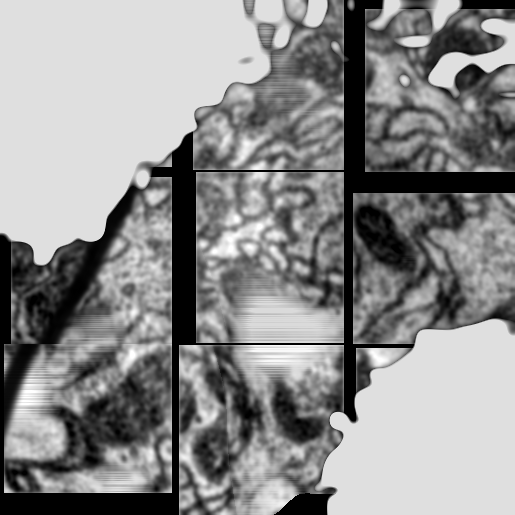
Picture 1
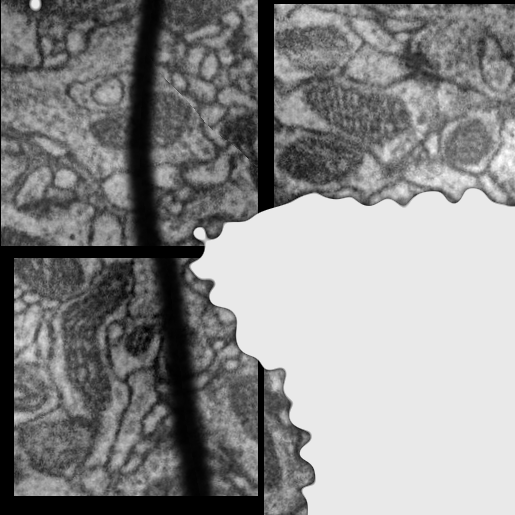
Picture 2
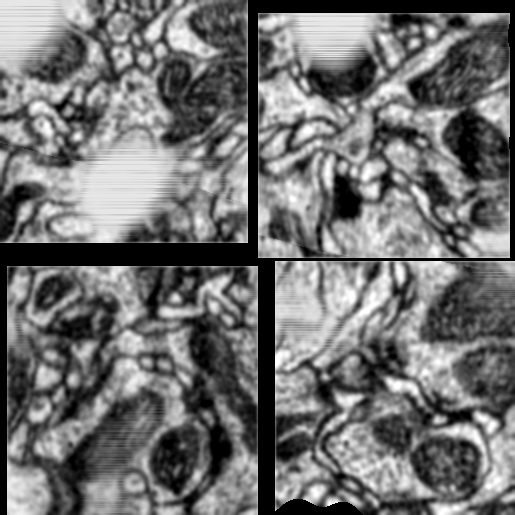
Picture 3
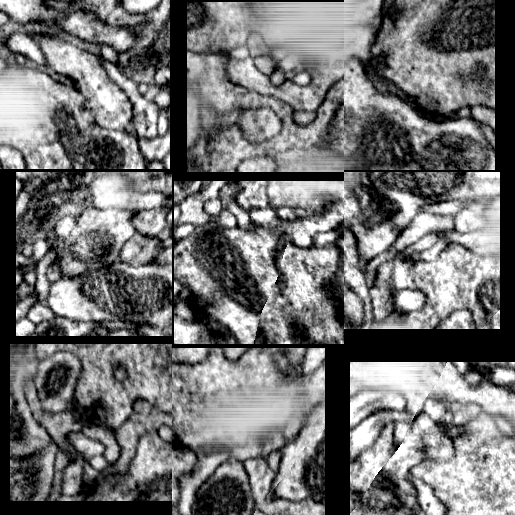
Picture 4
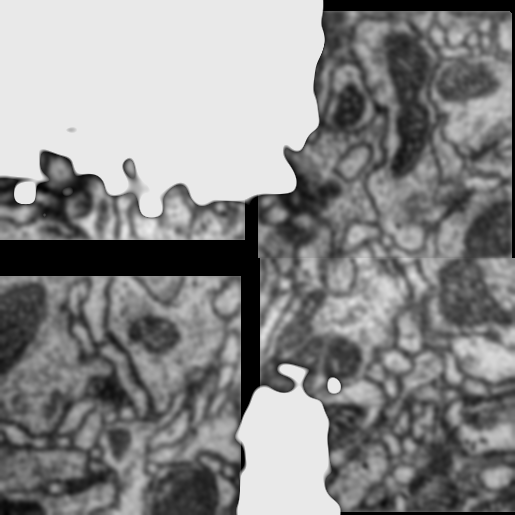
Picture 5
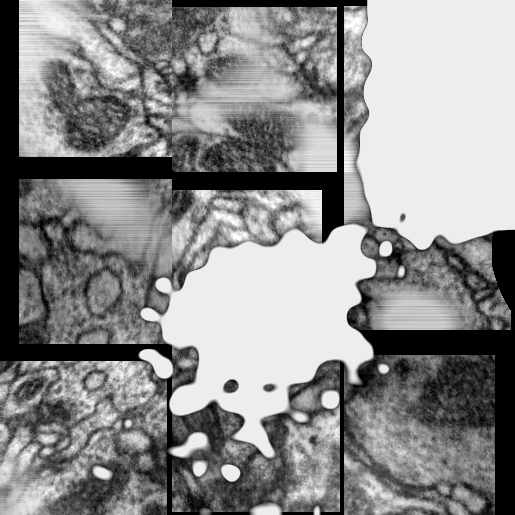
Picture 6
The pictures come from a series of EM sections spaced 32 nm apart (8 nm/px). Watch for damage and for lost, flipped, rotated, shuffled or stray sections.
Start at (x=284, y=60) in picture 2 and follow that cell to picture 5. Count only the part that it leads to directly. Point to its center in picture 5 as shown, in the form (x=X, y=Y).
(x=362, y=472)

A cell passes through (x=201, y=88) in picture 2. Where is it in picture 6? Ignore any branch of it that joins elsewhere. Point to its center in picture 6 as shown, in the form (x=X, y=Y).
(x=155, y=89)

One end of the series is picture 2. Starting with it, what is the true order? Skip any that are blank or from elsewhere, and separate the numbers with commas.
2, 6, 4, 1, 3, 5

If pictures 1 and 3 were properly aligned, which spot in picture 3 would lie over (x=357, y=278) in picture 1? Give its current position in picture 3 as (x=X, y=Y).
(x=320, y=296)

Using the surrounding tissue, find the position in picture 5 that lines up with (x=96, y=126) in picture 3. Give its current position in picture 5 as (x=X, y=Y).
(x=378, y=265)

